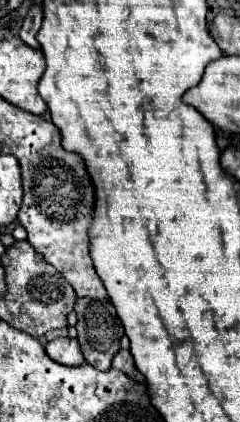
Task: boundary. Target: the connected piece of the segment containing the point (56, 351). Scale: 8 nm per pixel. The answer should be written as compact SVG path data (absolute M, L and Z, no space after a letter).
M56 338L56 340L48 342L46 354L58 364L66 364L66 366L84 364L84 356L80 352L78 340L74 340L74 338Z

